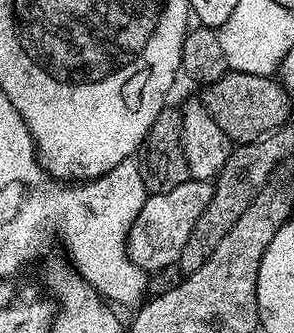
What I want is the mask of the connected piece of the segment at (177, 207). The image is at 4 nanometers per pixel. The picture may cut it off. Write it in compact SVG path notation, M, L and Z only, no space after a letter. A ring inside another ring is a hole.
M189 179L184 185L176 185L176 189L168 189L168 193L147 197L126 238L126 251L131 261L147 273L173 268L184 249L184 241L188 241L188 233L192 233L200 213L208 209L213 193L213 182Z

